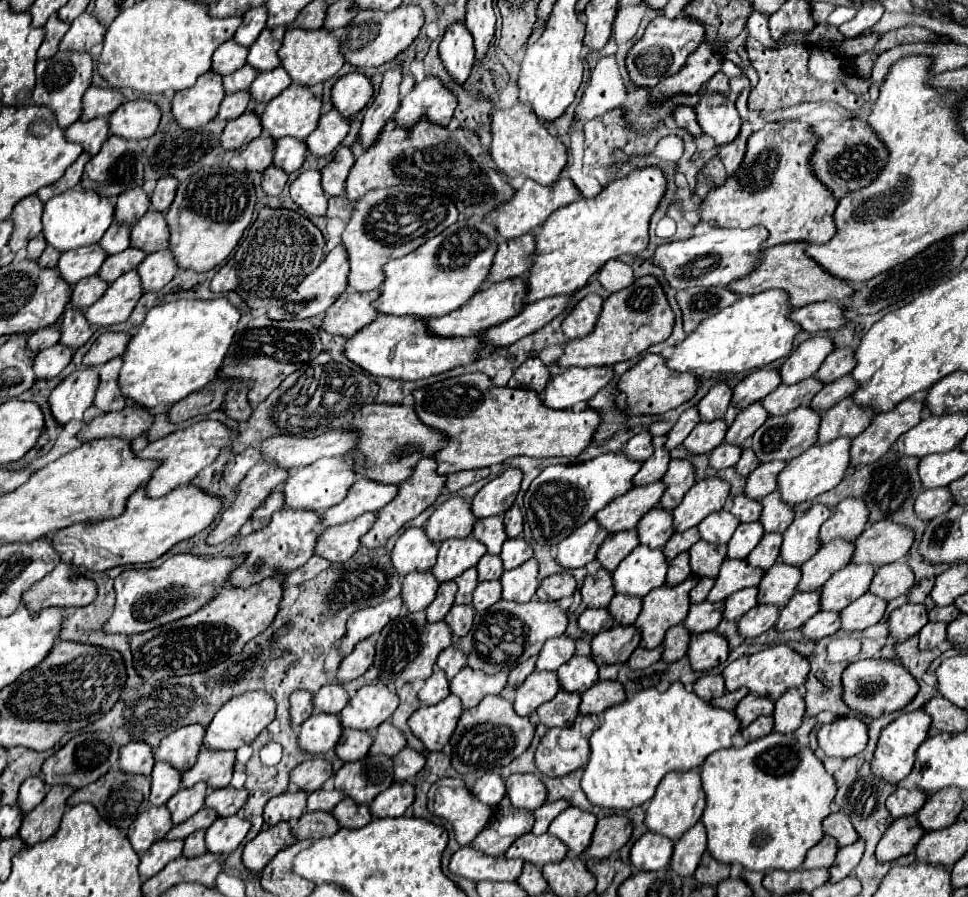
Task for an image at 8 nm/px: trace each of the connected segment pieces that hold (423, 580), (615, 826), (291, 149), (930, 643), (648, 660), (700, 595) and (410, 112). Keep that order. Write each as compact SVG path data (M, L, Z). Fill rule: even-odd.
M415 571L403 577L401 599L407 611L423 611L435 599L439 583L431 575L431 571Z
M623 815L603 817L601 821L597 821L591 845L583 855L587 859L597 859L597 861L607 859L611 853L619 851L629 841L631 831L633 831L633 825Z
M291 137L277 139L275 151L273 151L273 165L281 167L285 173L293 173L303 165L305 151L307 151L307 145L303 141L297 141Z
M927 623L919 631L919 649L921 651L935 649L941 641L945 641L945 629L947 629L947 623Z
M637 647L633 653L631 653L631 659L627 661L627 665L637 671L637 669L647 669L649 665L657 663L661 659L661 653L663 653L663 647L655 647L655 649L643 649L643 647Z
M701 579L693 589L691 589L691 593L689 593L689 599L691 599L691 603L701 603L701 601L705 601L705 597L707 597L707 593L711 591L711 587L713 587L713 583L715 583L715 579Z
M425 77L403 97L401 107L395 113L395 121L403 127L411 127L421 115L427 115L433 123L449 125L455 107L455 93L449 91L439 77Z

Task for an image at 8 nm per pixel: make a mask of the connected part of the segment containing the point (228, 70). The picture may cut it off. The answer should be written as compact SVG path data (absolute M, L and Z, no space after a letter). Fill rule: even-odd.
M229 39L213 53L211 71L219 73L221 77L231 75L231 73L235 73L237 69L241 69L245 65L245 59L247 59L247 49Z

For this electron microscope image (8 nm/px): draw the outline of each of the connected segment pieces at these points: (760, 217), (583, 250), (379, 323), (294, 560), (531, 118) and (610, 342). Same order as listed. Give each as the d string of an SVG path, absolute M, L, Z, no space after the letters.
M775 121L765 129L755 131L747 141L747 155L743 165L737 169L735 175L727 177L725 185L709 191L707 199L701 207L701 221L715 221L717 227L753 227L763 225L769 229L769 239L763 245L773 247L779 243L791 243L791 241L807 241L807 243L827 243L835 235L835 207L837 199L827 191L827 185L813 175L811 167L811 155L815 153L815 147L819 143L819 137L813 133L809 123L795 123L795 121Z
M653 165L653 167L633 169L627 177L611 181L593 199L579 199L575 203L569 203L567 207L559 207L559 211L553 211L553 215L537 229L537 235L535 235L537 251L533 257L533 267L529 269L529 277L527 277L529 289L527 289L525 303L533 303L543 297L575 293L581 287L585 287L589 277L595 275L609 259L615 259L619 255L637 255L645 251L649 243L647 227L651 221L651 215L657 211L659 201L665 195L665 189L667 189L667 179L661 167Z
M379 315L379 319L363 327L345 345L347 359L367 373L401 381L415 381L473 363L475 359L481 359L483 353L479 351L479 355L475 355L475 351L479 351L479 337L437 337L429 331L425 319L415 319L413 315Z
M291 507L277 511L267 527L253 531L237 541L239 547L233 555L245 553L247 559L231 573L229 583L235 587L249 587L273 573L289 573L305 565L309 557L315 553L315 539L319 539L321 533L319 527L321 527L321 513L317 511L291 511Z
M517 103L511 109L491 111L491 159L507 177L525 175L539 185L551 185L567 163L567 149L547 131L527 103Z
M653 275L639 277L639 279L635 279L633 285L625 287L617 293L611 293L611 297L605 299L603 311L599 315L599 321L597 321L593 333L583 339L569 341L565 345L565 353L559 357L559 367L601 367L601 365L615 365L619 361L633 359L633 357L641 355L643 351L647 351L651 345L665 341L673 333L673 327L675 327L675 313L665 297L661 283Z

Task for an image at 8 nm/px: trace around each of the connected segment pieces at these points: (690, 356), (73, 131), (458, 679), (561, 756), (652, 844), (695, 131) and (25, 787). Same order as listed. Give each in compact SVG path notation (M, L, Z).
M771 289L757 295L745 295L735 305L705 319L691 335L687 335L687 339L677 345L677 351L667 359L667 367L695 375L761 369L793 351L793 339L801 327L791 321L791 311L793 307L785 291Z
M97 117L91 121L75 121L71 127L65 129L67 141L79 143L83 151L89 155L95 155L99 151L107 135L109 135L109 125L107 125L107 119L103 117Z
M463 667L451 681L449 689L461 699L463 709L475 707L485 695L499 695L507 683L507 671L497 675L483 675L481 671L471 671Z
M581 719L569 727L549 729L537 745L535 767L547 777L565 777L587 765L589 737L579 729Z
M647 831L631 847L631 863L639 871L663 869L663 867L667 867L671 855L673 855L673 841L663 835L651 833L651 831Z
M679 105L673 109L673 119L677 123L677 127L683 127L687 129L693 137L701 135L701 127L695 119L695 109L693 107L687 107L687 105Z
M39 777L25 779L19 789L19 801L17 801L21 815L27 815L35 805L39 805L43 801L45 793L47 793L47 787Z

